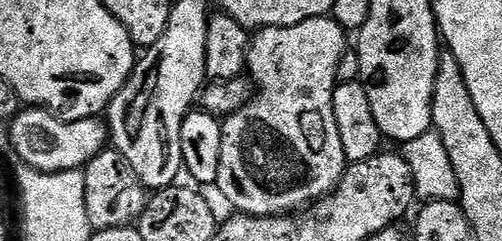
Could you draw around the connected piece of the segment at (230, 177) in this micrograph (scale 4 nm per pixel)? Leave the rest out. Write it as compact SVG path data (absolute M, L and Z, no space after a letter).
M331 16L306 19L306 23L298 23L294 27L270 27L261 29L251 38L248 47L247 76L250 78L254 89L254 100L248 106L240 109L234 115L223 118L224 134L222 135L222 163L218 167L218 179L215 188L233 205L235 212L250 217L279 217L291 214L293 211L303 210L311 206L322 197L328 196L336 189L336 185L344 178L346 162L342 151L342 139L338 136L338 123L334 123L334 91L338 84L336 72L338 63L342 59L345 49L349 48L349 34L333 21Z

